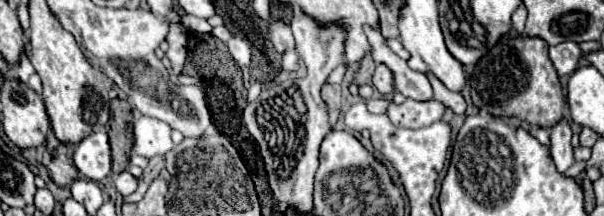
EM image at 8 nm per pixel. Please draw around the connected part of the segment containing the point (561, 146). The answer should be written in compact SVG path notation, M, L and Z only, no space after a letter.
M565 119L557 121L553 127L549 127L549 137L551 137L551 155L559 171L569 169L575 159L573 159L573 147L571 147L571 127Z

